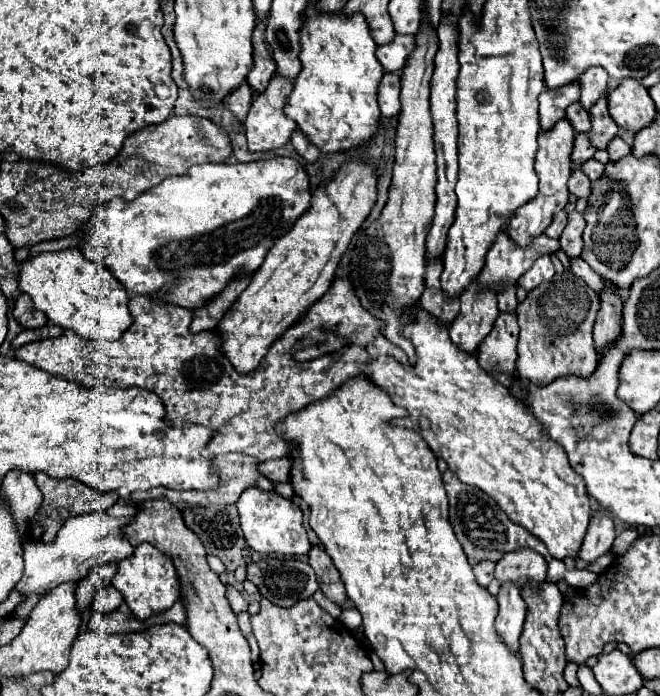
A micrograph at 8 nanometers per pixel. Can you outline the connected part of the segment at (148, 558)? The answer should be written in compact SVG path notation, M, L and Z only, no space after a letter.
M140 543L130 557L126 557L118 563L118 573L114 575L112 585L108 585L96 593L94 609L98 613L110 613L112 609L120 607L126 601L138 619L146 619L152 613L170 609L180 599L180 579L178 579L174 561L150 543Z

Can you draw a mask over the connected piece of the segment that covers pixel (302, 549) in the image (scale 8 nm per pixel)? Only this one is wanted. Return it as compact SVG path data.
M246 489L240 499L236 501L240 525L246 537L246 543L260 555L268 553L282 553L282 555L304 555L310 551L310 539L308 531L304 529L302 521L302 509L290 501L278 495L276 491L262 491L262 489Z

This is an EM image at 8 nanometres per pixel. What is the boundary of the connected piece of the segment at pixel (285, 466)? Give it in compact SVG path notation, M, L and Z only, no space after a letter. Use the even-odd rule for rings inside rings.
M282 457L282 459L274 459L274 461L264 461L260 465L260 471L268 479L272 479L274 483L288 483L290 481L290 467L292 467L292 459Z

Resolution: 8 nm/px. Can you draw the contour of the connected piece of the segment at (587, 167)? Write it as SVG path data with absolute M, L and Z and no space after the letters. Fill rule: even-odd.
M588 159L580 169L590 177L590 181L596 181L604 173L604 165L600 161L596 161L596 159Z

